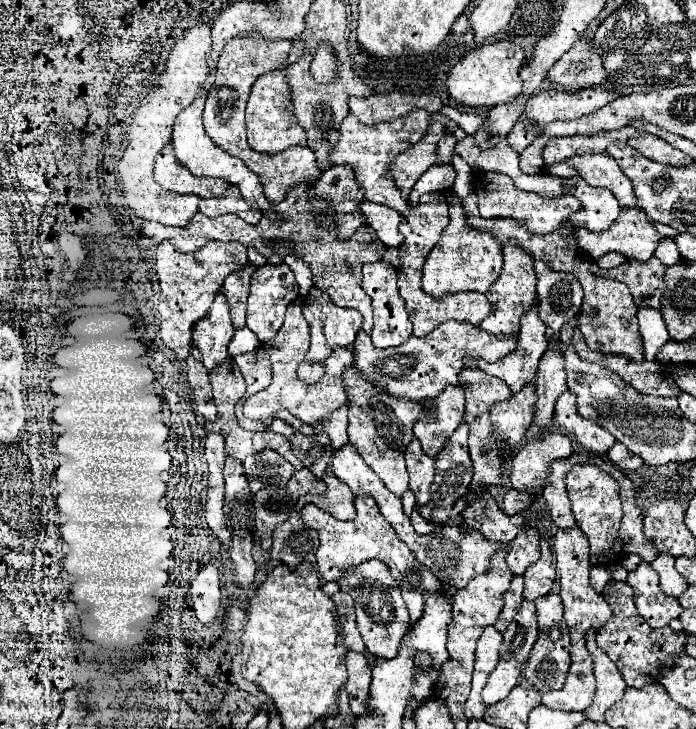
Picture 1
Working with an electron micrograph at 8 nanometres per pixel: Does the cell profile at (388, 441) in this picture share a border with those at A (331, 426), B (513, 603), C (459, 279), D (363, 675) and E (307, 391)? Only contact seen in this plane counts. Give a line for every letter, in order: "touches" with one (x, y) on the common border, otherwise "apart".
A: touches (348, 421)
B: apart
C: apart
D: apart
E: touches (344, 382)

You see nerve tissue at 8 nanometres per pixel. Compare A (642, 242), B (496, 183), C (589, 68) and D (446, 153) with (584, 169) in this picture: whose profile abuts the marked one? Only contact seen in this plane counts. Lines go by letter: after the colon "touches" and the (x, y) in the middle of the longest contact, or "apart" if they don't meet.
A: touches (629, 207)
B: apart
C: apart
D: apart

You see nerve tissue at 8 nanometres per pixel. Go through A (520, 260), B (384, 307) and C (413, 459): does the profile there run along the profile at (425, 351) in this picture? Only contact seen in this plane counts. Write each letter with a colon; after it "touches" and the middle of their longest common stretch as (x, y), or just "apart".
A: touches (494, 334)
B: touches (388, 346)
C: apart

